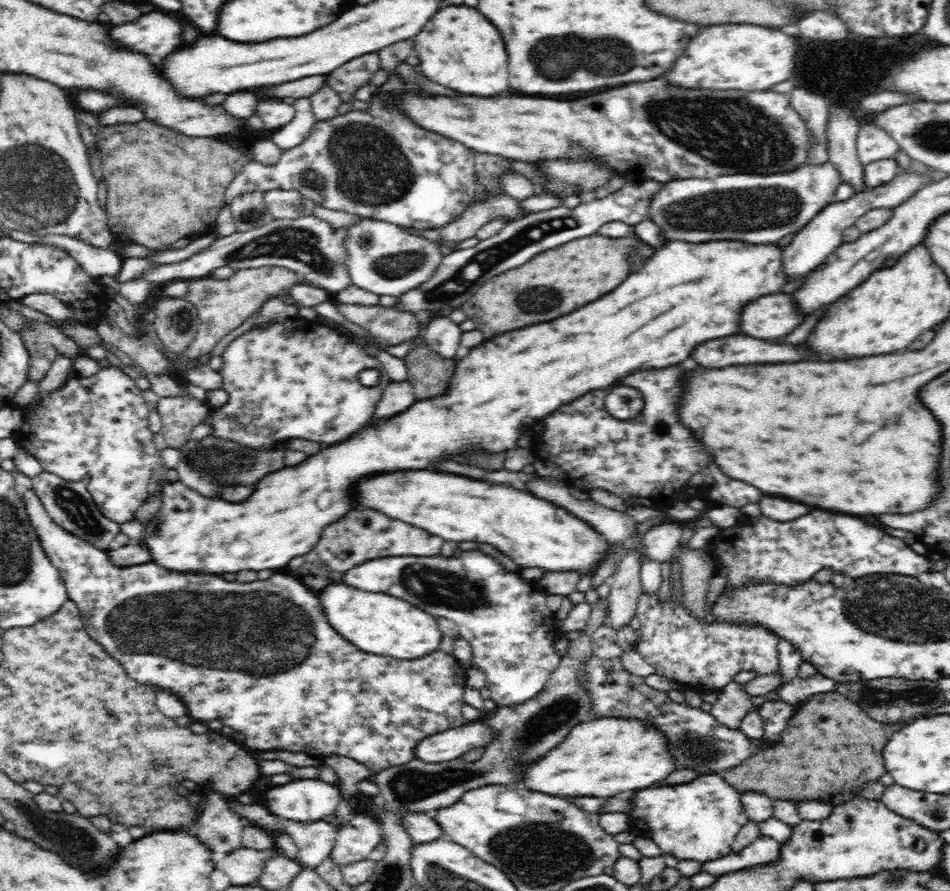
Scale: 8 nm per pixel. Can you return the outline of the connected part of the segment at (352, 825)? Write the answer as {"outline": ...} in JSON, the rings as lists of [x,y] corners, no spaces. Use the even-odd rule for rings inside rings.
{"outline":[[[353,813],[343,827],[328,858],[338,866],[369,860],[382,836],[379,820],[370,814]]]}

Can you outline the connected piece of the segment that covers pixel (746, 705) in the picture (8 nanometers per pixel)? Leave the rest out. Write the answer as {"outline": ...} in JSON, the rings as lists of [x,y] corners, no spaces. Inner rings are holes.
{"outline":[[[734,681],[718,691],[717,701],[712,703],[711,715],[726,729],[738,731],[746,714],[754,710],[751,696],[743,690],[742,685]]]}

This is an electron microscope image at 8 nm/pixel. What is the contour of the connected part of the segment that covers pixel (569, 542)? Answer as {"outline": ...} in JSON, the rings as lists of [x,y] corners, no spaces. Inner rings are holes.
{"outline":[[[398,472],[362,482],[360,504],[380,510],[396,520],[420,526],[445,541],[482,542],[511,558],[520,569],[577,572],[580,579],[593,577],[604,562],[611,542],[594,526],[568,509],[536,496],[524,486],[488,484],[444,472]]]}

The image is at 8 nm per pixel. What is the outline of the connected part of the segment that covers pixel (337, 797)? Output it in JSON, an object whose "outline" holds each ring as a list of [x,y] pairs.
{"outline":[[[295,779],[291,783],[271,786],[264,792],[264,806],[274,816],[292,822],[324,821],[326,816],[334,814],[341,802],[341,792],[338,786],[330,785],[320,779]]]}

